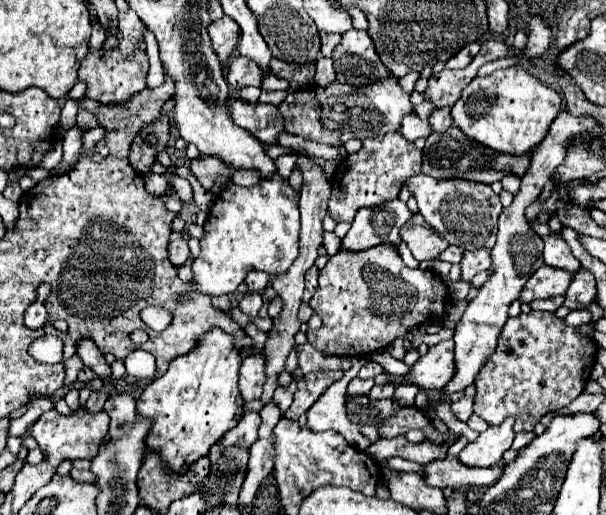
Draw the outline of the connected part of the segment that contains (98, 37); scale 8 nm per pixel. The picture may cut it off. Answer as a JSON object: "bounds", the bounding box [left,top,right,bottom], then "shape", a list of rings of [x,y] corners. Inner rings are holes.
{"bounds":[89,23,106,50],"shape":[[[95,23],[92,27],[92,33],[89,41],[89,50],[98,50],[103,42],[106,40],[105,30],[102,28],[100,23]]]}

